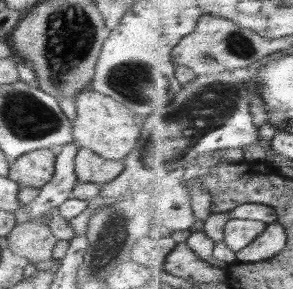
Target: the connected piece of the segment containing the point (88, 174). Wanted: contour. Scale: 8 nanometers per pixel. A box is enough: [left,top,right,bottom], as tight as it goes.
[74,147,123,185]

